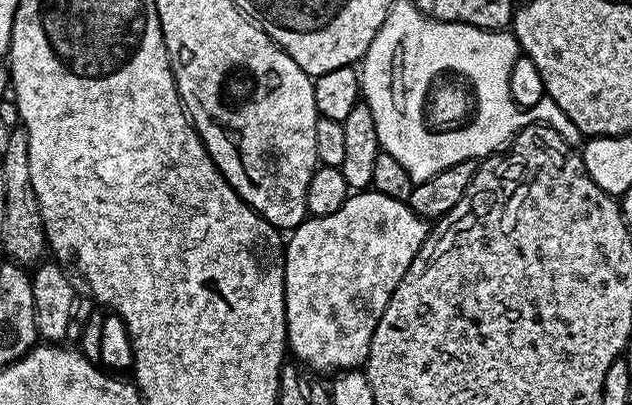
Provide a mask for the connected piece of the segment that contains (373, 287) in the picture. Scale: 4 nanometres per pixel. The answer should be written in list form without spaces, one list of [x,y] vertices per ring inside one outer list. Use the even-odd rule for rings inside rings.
[[[365,189],[349,194],[348,200],[342,205],[342,209],[338,209],[335,213],[330,213],[329,215],[313,215],[305,218],[304,222],[299,223],[287,236],[286,246],[283,248],[284,312],[286,313],[286,329],[288,330],[287,350],[291,352],[291,354],[293,351],[293,353],[297,355],[295,358],[299,360],[305,368],[311,369],[316,373],[321,373],[320,371],[343,373],[345,371],[363,368],[368,361],[370,341],[374,337],[374,329],[378,329],[378,321],[382,317],[382,313],[386,313],[386,305],[390,301],[394,289],[398,289],[398,285],[402,281],[406,269],[410,269],[414,257],[422,249],[424,242],[428,240],[429,230],[430,227],[426,220],[415,215],[415,213],[408,208],[405,200],[386,197],[386,193],[375,189]]]

